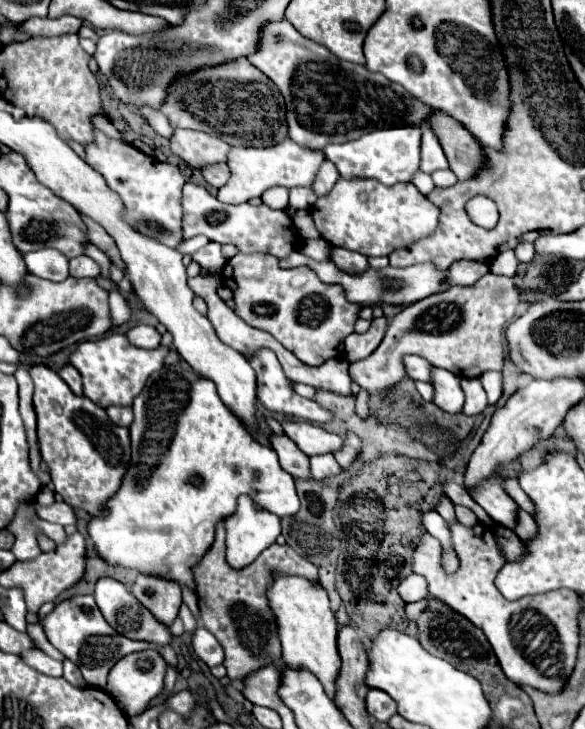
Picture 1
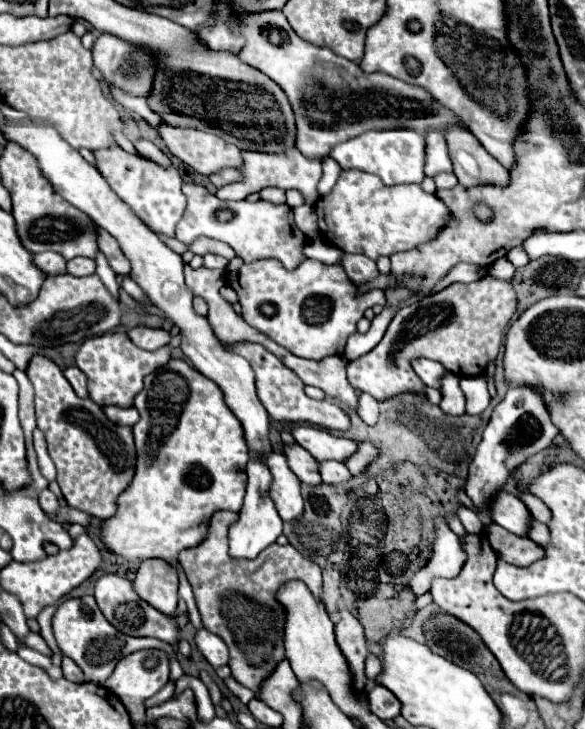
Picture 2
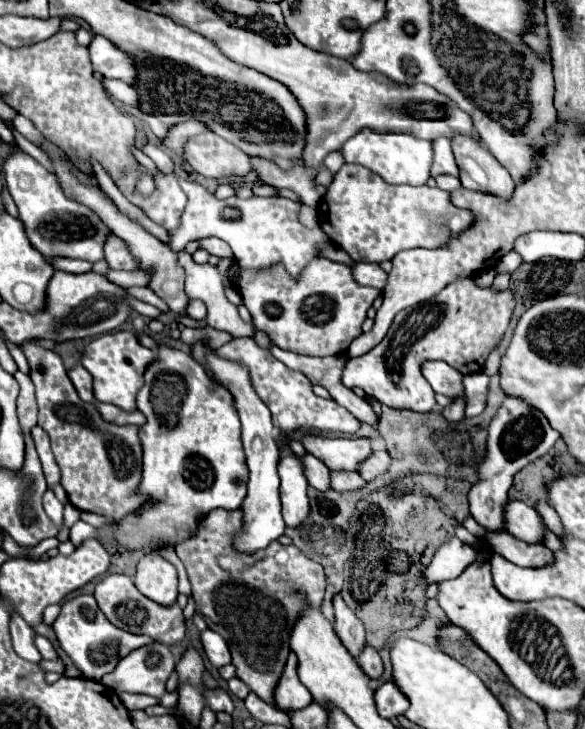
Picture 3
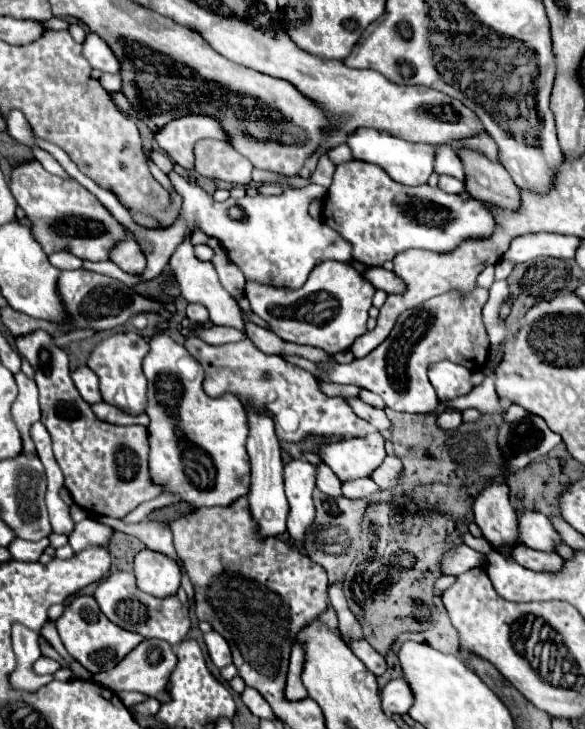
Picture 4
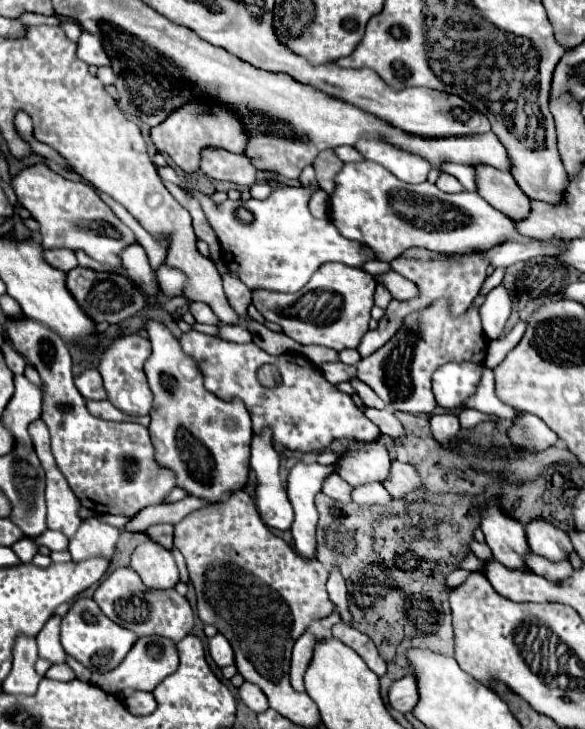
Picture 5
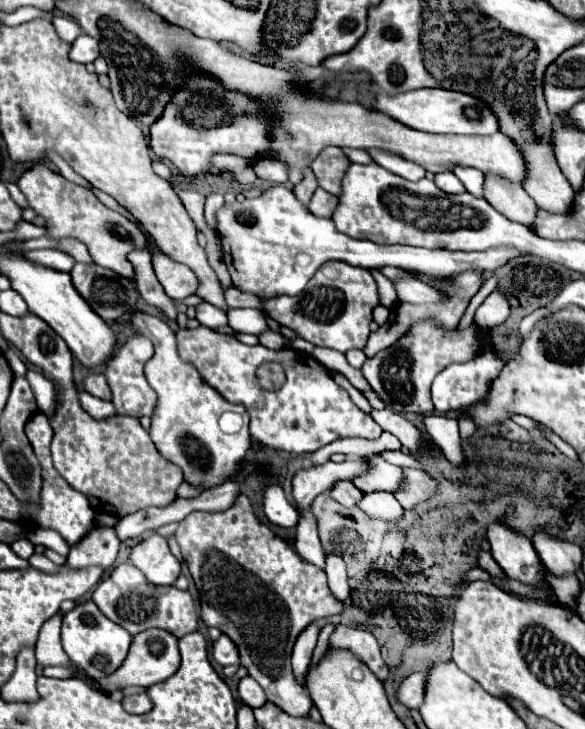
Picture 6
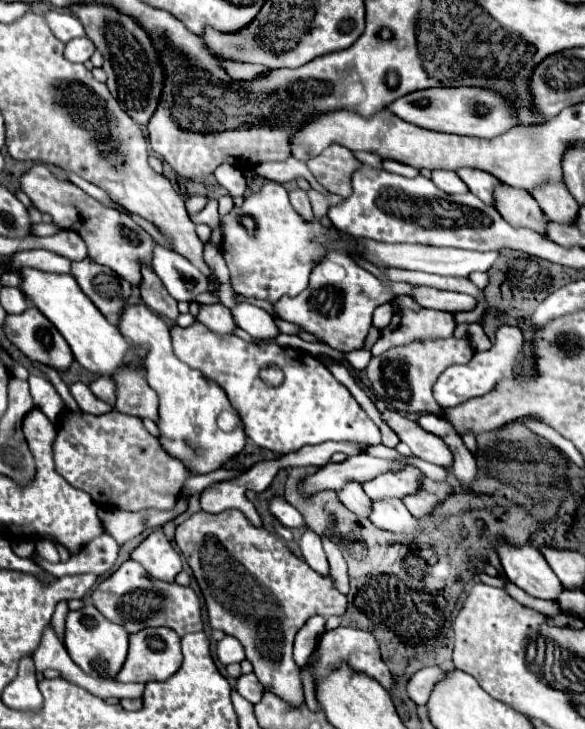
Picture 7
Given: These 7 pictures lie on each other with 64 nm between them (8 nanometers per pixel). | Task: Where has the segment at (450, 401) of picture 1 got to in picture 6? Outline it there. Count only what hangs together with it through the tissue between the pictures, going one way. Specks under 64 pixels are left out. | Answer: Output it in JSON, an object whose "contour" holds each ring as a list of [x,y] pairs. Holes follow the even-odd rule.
{"contour":[[[430,414],[424,418],[424,424],[426,424],[432,440],[444,452],[444,456],[448,460],[452,460],[452,464],[456,464],[456,466],[464,464],[464,456],[460,450],[460,436],[458,436],[458,420],[448,418],[448,416]]]}

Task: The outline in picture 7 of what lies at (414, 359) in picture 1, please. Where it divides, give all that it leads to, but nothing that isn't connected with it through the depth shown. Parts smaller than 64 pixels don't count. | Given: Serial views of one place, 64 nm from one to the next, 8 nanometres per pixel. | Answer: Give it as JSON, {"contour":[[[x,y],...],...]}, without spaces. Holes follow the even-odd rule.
{"contour":[[[516,326],[498,328],[496,342],[492,344],[490,350],[476,352],[474,358],[468,364],[450,366],[438,376],[438,380],[436,380],[436,384],[432,388],[434,400],[438,402],[438,406],[442,410],[448,410],[448,408],[454,408],[454,406],[458,406],[458,404],[462,404],[462,402],[466,402],[466,400],[470,400],[474,396],[488,394],[500,378],[514,378],[514,376],[518,376],[522,372],[522,360],[526,358],[524,348],[526,348],[526,342],[522,338],[520,328],[516,328]]]}

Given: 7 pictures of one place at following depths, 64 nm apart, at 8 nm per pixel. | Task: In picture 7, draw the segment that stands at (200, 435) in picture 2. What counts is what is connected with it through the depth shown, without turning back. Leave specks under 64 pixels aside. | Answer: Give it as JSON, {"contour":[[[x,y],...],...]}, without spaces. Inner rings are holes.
{"contour":[[[140,304],[124,308],[118,328],[126,340],[150,346],[144,368],[148,384],[156,390],[160,398],[156,420],[156,426],[160,430],[160,446],[170,456],[180,460],[192,474],[210,474],[222,468],[230,458],[240,454],[246,446],[244,424],[236,422],[236,411],[218,384],[204,378],[202,372],[190,368],[176,358],[168,324],[144,304]],[[224,414],[227,416],[226,422],[220,419]]]}

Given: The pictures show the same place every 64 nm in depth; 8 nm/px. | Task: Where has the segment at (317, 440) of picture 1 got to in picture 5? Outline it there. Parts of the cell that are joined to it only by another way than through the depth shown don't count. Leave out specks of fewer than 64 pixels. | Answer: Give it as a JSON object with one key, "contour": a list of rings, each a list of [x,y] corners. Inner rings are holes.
{"contour":[[[354,440],[348,450],[340,454],[336,460],[336,472],[350,484],[366,484],[366,482],[380,482],[388,476],[388,450],[382,446],[380,440]]]}

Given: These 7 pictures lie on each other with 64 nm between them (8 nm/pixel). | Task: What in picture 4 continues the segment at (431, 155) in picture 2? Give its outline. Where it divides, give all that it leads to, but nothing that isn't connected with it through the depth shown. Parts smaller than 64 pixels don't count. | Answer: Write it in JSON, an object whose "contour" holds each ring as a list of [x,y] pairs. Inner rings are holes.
{"contour":[[[438,144],[436,146],[436,160],[434,160],[434,172],[436,174],[448,174],[458,180],[464,180],[464,168],[452,150],[450,144]]]}

